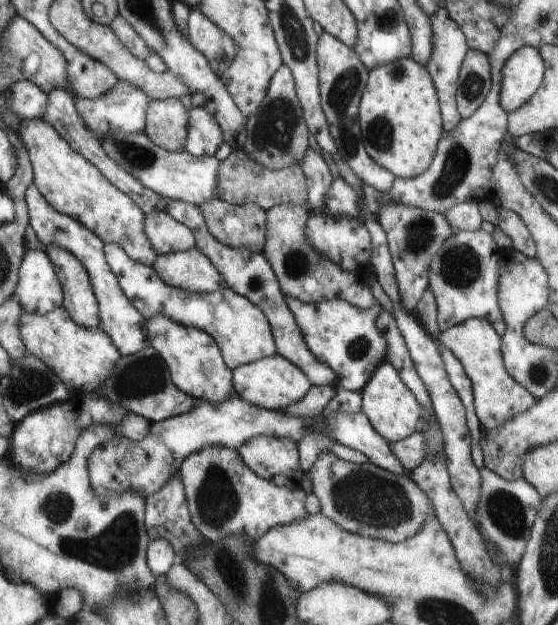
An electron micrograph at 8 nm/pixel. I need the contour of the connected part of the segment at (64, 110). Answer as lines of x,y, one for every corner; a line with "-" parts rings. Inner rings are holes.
58,89
58,91
54,91
54,93
50,95
50,111
48,111
48,115
46,115
44,119
48,119
48,121
62,133
62,137
64,137
66,141
70,141
70,145
72,145
76,151
80,151
80,153
82,153
84,157
88,157
94,165
98,165
98,167
102,169
102,173
106,173
106,177
110,177
110,181
112,181
114,185
118,185
124,193
128,193
146,213
154,213
154,211
158,209
158,203
160,203
160,197
162,197
162,195
160,195
158,191
146,187
146,183
142,183
138,177
134,177
132,173
128,173
118,161
114,161
114,159
108,155
106,147
102,145
100,135
88,125
86,117
80,115
76,97
74,97
70,91

